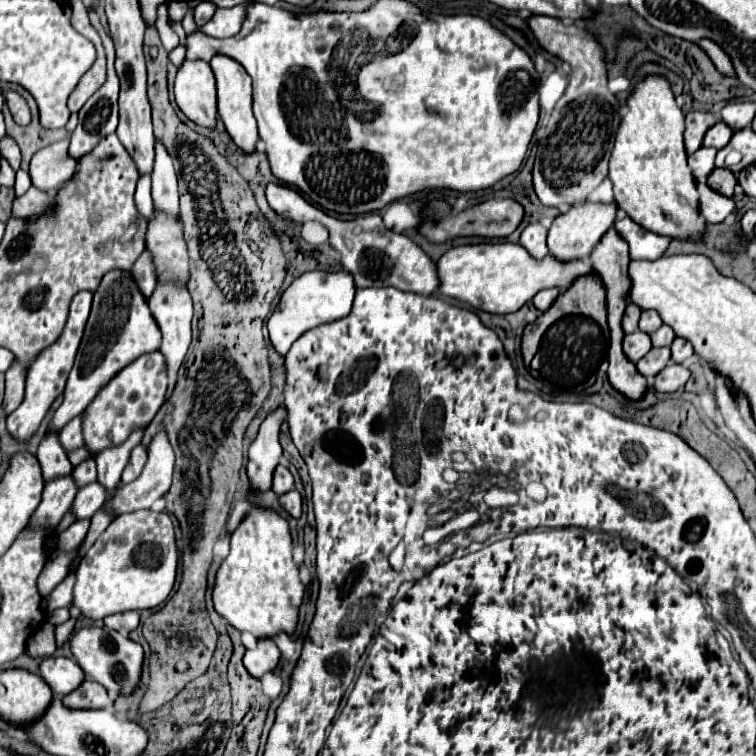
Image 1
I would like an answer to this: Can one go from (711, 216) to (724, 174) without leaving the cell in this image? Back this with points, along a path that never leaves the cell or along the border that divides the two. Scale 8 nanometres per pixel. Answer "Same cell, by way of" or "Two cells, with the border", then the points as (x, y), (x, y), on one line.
Two cells, with the border (706, 182), (707, 185), (713, 191), (717, 191), (717, 193), (720, 193), (725, 197), (733, 198)

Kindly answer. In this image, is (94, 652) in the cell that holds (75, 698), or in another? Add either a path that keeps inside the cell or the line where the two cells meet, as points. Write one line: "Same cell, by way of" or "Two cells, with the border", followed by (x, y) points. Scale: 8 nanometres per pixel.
Two cells, with the border (86, 676), (89, 679), (95, 680), (97, 683), (100, 683), (105, 689), (107, 689), (110, 698), (113, 699)

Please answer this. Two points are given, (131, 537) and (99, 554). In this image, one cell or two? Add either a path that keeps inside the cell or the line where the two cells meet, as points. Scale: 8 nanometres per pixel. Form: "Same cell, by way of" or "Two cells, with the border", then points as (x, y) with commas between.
Same cell, by way of (119, 557)

